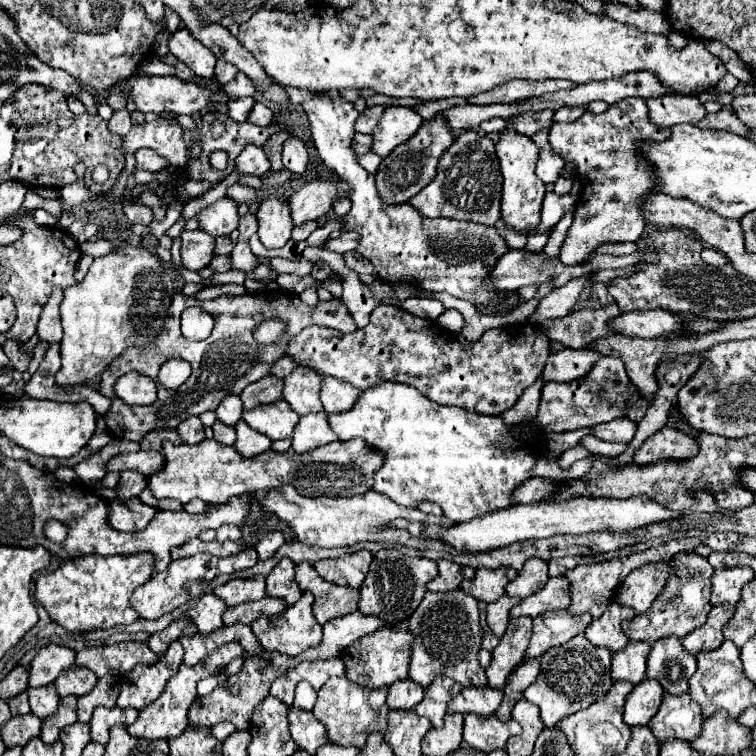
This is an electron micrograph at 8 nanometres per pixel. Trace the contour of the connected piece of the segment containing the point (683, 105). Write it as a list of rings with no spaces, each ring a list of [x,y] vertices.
[[[664,94],[658,98],[648,98],[646,104],[648,104],[650,122],[664,128],[674,124],[684,124],[684,122],[698,124],[706,116],[706,110],[696,96]]]

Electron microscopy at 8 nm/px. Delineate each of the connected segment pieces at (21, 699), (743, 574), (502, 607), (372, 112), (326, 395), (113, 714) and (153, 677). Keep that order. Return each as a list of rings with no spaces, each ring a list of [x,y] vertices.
[[[20,692],[18,696],[14,696],[14,698],[8,700],[8,706],[10,706],[10,710],[12,710],[14,716],[28,714],[28,712],[30,712],[30,706],[28,706],[28,694],[26,694],[26,692]]]
[[[736,566],[728,570],[716,570],[712,576],[712,604],[732,604],[740,600],[742,588],[754,580],[754,572],[748,566]]]
[[[504,594],[498,602],[488,604],[488,608],[486,608],[486,622],[488,622],[488,626],[492,628],[492,632],[498,638],[504,636],[504,630],[506,630],[506,624],[508,624],[508,614],[510,614],[510,610],[518,602],[520,602],[518,598],[510,598],[510,596]]]
[[[372,106],[372,108],[366,108],[366,112],[360,115],[355,122],[356,132],[372,134],[374,128],[376,128],[376,122],[380,120],[382,114],[384,114],[384,106]]]
[[[320,374],[320,400],[324,404],[326,412],[344,412],[352,408],[356,398],[360,396],[358,388],[352,388],[352,384],[344,384],[344,380],[336,380],[334,376]]]
[[[116,706],[116,708],[96,708],[94,716],[90,720],[90,728],[92,728],[92,740],[106,744],[108,742],[108,732],[114,724],[122,724],[124,722],[124,712]]]
[[[176,640],[170,644],[170,648],[162,654],[162,658],[152,664],[152,666],[136,666],[132,668],[124,682],[122,682],[122,692],[118,696],[118,706],[120,708],[144,708],[146,704],[154,702],[168,680],[178,672],[182,664],[182,644]]]

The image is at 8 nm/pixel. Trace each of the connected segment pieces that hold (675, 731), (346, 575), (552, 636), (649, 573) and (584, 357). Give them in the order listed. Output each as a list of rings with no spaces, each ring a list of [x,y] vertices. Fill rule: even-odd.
[[[664,694],[658,714],[648,722],[650,730],[660,742],[686,740],[692,742],[702,730],[702,712],[688,694]]]
[[[360,550],[334,560],[320,560],[314,564],[314,568],[328,582],[348,586],[348,588],[360,588],[360,584],[368,574],[368,566],[372,558],[374,556],[368,550]]]
[[[566,610],[544,612],[534,618],[534,634],[526,650],[526,658],[540,658],[548,648],[556,648],[572,640],[572,636],[586,630],[592,622],[592,616],[572,616]]]
[[[668,562],[658,564],[644,564],[630,572],[616,592],[616,602],[620,606],[630,606],[636,614],[644,614],[654,598],[666,584],[666,576],[670,574]]]
[[[564,348],[558,352],[550,352],[542,378],[546,382],[550,382],[550,380],[570,382],[570,380],[582,378],[598,362],[598,358],[600,358],[600,354],[596,356],[596,352],[590,352],[590,350]]]

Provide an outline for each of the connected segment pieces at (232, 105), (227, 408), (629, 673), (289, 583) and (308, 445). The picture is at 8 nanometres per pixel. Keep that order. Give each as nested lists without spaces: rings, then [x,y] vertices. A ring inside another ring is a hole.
[[[244,98],[244,100],[234,100],[228,102],[228,116],[236,122],[244,122],[248,120],[248,112],[252,110],[252,104],[256,104],[256,98]]]
[[[228,396],[220,408],[216,408],[216,418],[228,426],[234,426],[242,418],[242,402],[240,396]]]
[[[630,642],[624,650],[612,654],[612,680],[624,680],[630,684],[640,684],[646,672],[650,644]]]
[[[284,558],[280,564],[266,576],[266,594],[284,598],[286,604],[296,604],[302,596],[300,586],[296,586],[294,580],[294,562]]]
[[[324,412],[318,414],[308,414],[302,416],[300,422],[294,428],[294,436],[292,436],[292,450],[296,454],[304,454],[312,448],[324,446],[328,442],[338,440],[338,436],[330,430],[328,426],[328,418]]]

